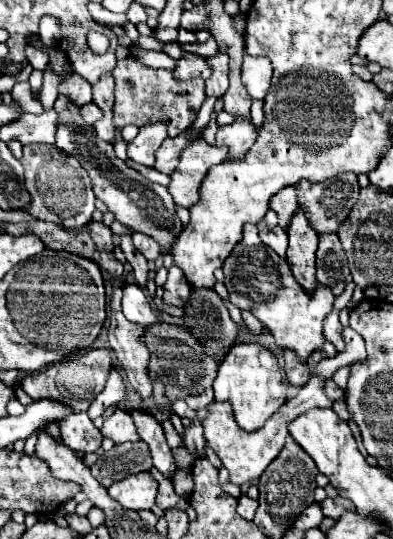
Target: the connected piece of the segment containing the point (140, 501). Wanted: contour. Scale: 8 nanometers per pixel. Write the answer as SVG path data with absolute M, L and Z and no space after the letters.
M145 471L145 473L129 475L121 481L115 481L107 491L125 509L133 509L133 511L151 509L155 503L157 481L153 481L153 477Z

